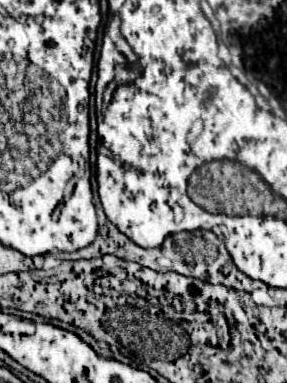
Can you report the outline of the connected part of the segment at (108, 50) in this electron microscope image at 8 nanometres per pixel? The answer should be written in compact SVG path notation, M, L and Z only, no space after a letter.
M105 33L98 59L98 79L95 87L96 111L100 113L102 106L102 91L104 87L114 79L114 67L116 65L128 65L124 55L114 47L110 37Z

